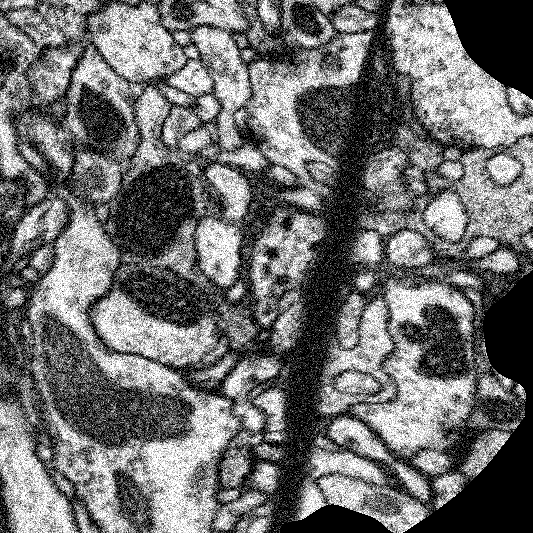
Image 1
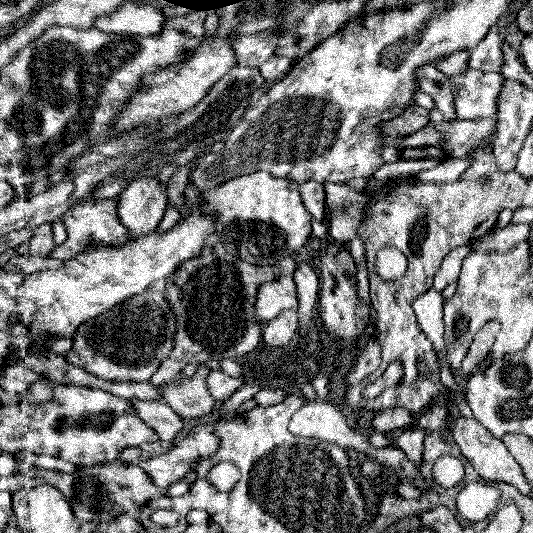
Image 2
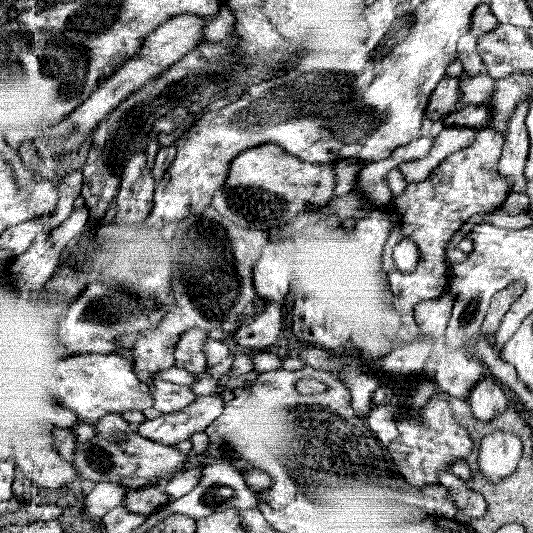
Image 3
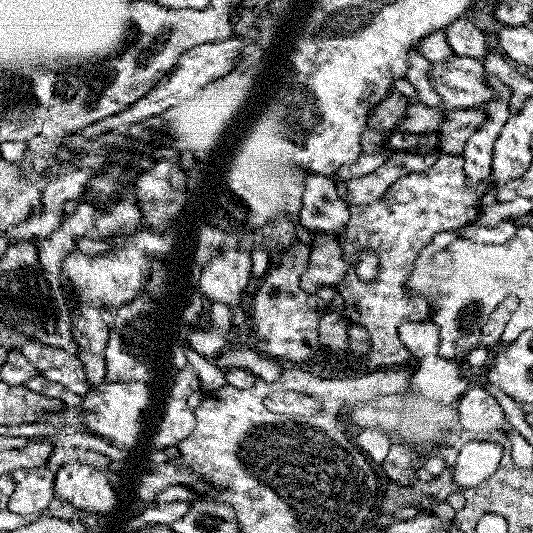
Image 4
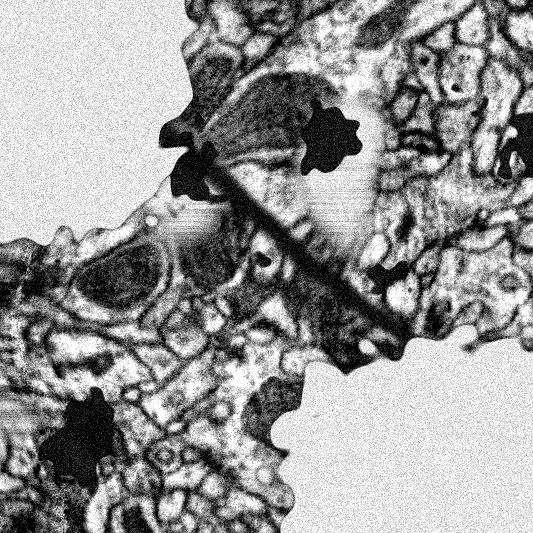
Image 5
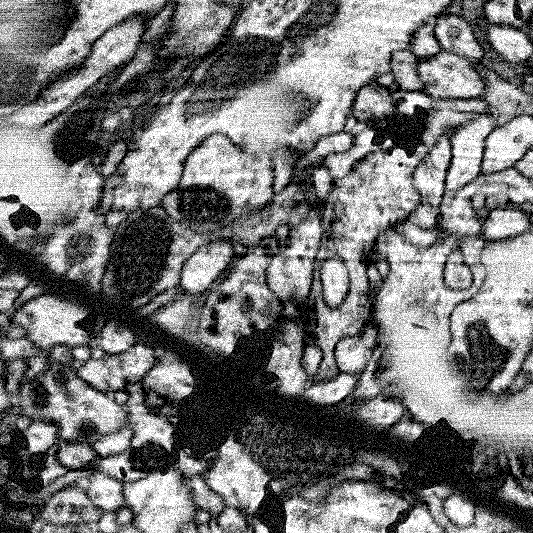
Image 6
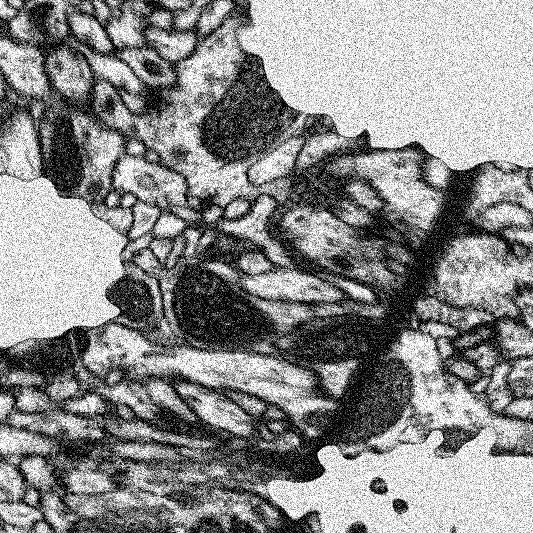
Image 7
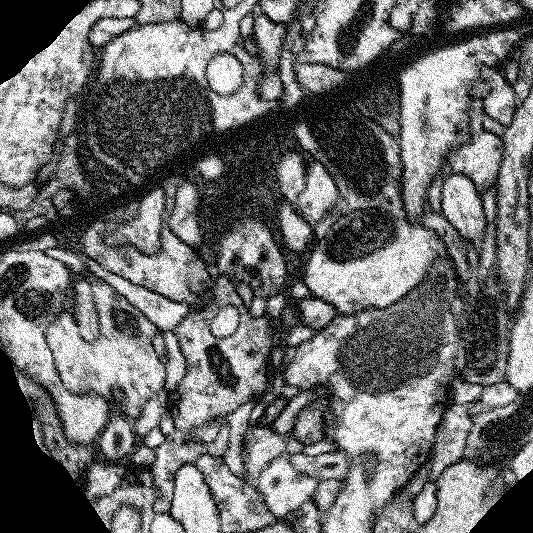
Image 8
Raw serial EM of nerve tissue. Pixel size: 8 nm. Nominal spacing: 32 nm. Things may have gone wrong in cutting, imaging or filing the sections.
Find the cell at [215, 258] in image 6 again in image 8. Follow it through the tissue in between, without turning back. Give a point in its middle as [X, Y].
[320, 194]

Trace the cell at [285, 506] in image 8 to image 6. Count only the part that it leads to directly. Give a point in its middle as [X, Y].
[449, 77]

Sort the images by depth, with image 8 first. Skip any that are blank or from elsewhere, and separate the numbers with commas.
8, 2, 5, 7, 4, 1, 3, 6

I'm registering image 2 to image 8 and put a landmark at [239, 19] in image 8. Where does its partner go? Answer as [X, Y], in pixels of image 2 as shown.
[177, 499]

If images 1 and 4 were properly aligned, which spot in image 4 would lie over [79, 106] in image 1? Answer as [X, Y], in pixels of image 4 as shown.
[123, 332]

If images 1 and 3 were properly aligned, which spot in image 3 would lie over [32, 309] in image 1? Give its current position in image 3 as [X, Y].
[203, 120]

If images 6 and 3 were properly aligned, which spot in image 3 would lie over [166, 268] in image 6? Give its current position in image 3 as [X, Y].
[240, 278]

